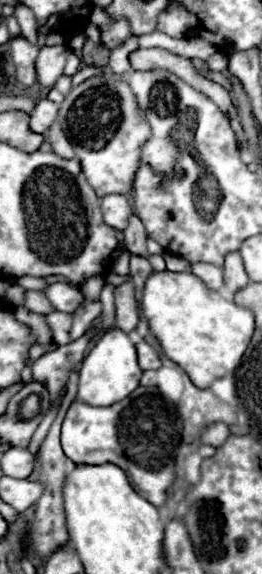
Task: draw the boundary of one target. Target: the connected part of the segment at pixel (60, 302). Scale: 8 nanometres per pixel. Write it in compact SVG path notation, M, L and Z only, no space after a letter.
M56 282L56 284L50 284L44 294L48 296L48 300L52 302L52 306L60 312L74 312L82 302L84 302L84 296L82 296L82 290L80 288L74 288L70 284L64 284L64 282Z

